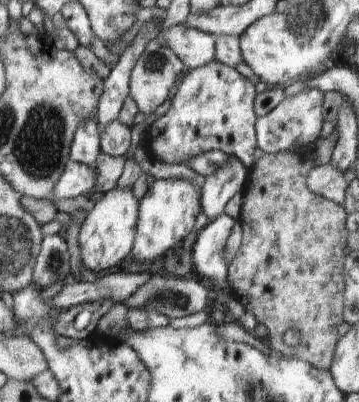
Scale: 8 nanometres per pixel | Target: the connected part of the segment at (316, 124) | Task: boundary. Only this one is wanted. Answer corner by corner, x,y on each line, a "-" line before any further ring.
317,88
302,89
292,96
285,97
272,111
255,122
257,147
265,153
284,153
295,144
310,145
320,135
322,118
323,92

